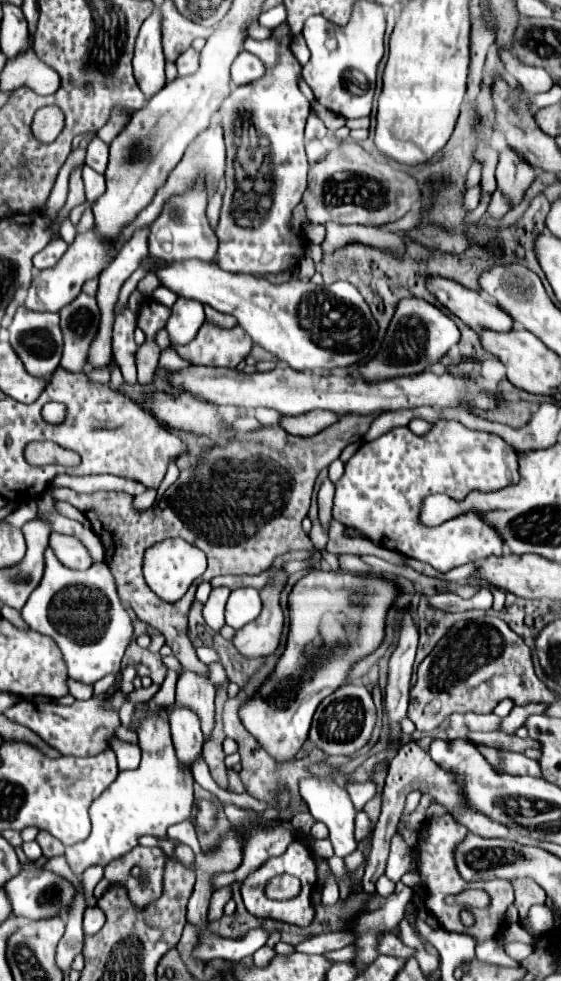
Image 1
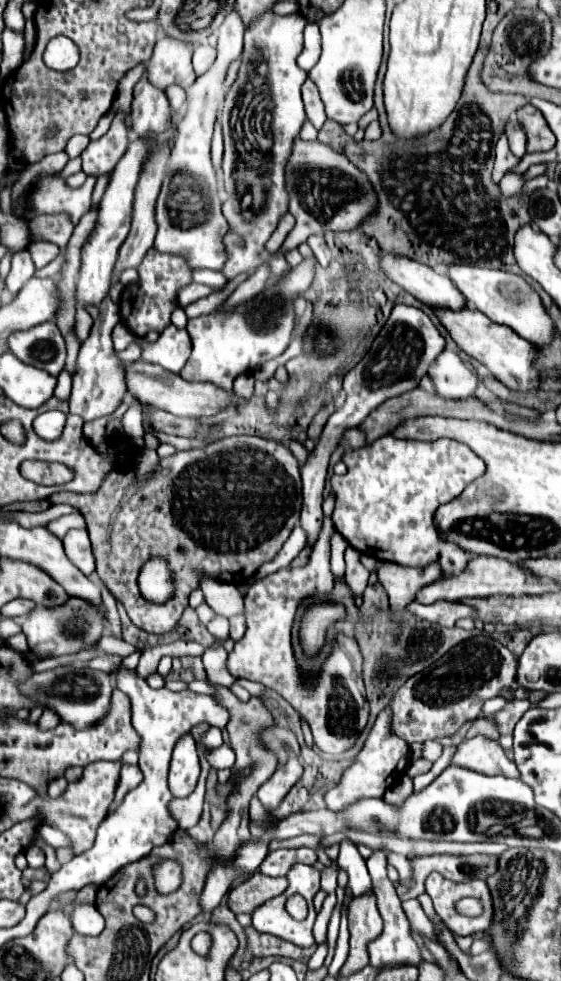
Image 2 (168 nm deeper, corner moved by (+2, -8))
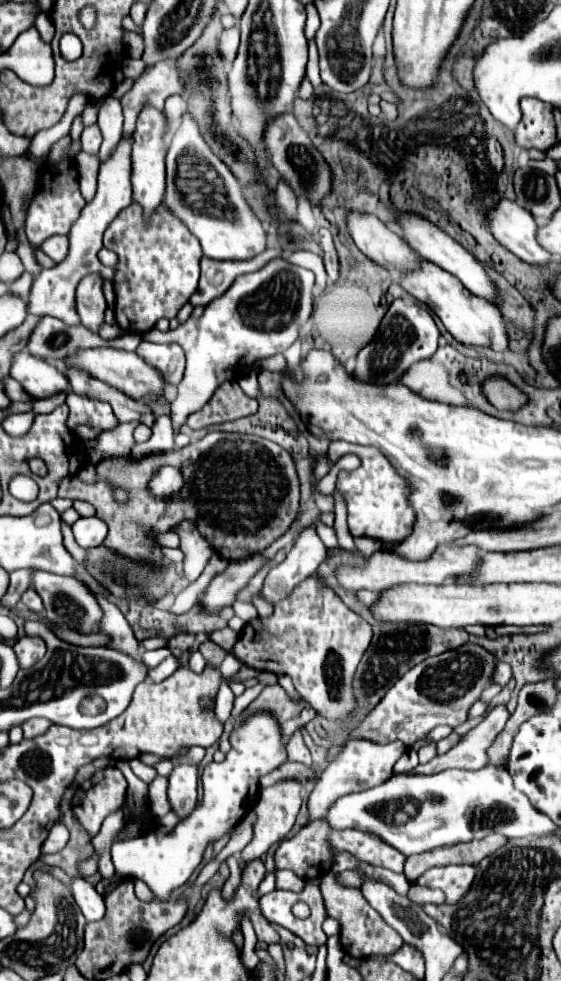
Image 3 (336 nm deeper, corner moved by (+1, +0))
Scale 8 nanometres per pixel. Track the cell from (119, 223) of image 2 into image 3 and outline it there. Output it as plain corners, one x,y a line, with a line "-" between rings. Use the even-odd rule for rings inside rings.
88,274
78,284
78,288
76,288
76,310
80,314
82,324
88,330
98,332
98,326
104,322
104,310
106,310
100,274

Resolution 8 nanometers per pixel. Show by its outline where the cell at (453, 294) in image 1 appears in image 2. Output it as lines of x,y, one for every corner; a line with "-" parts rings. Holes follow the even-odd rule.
385,254
381,256
379,266
387,278
391,278
423,304
445,308
461,308
465,304
465,298
445,274
417,260
397,254

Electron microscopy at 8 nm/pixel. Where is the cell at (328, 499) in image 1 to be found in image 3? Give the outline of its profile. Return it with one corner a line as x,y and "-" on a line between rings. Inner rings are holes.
312,574
310,578
304,578
298,588
290,596
286,596
282,602
274,604
274,612
268,618
254,618
250,620
238,642
232,648
232,654
246,666
258,670
258,672
272,672
272,674
286,674
292,678
294,688
302,696
304,702
308,702
314,712
330,722
344,722
354,712
356,698
354,698
354,674
356,666
362,660
362,654
368,650
372,640
372,626
360,618
356,612
352,612
338,596
336,592
324,584
318,574

